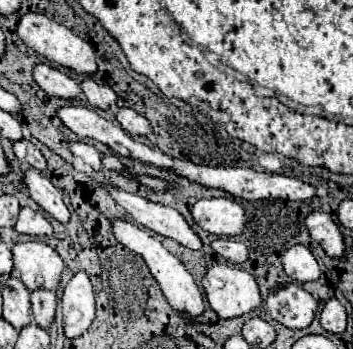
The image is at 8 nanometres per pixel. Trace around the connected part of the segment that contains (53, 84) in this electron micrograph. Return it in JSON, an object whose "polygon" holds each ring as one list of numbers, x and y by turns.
{"polygon":[[38,64,34,68,34,80,48,96,74,100,82,92,82,88,70,76,66,76,64,72,60,72,52,66,46,66,46,64]]}

